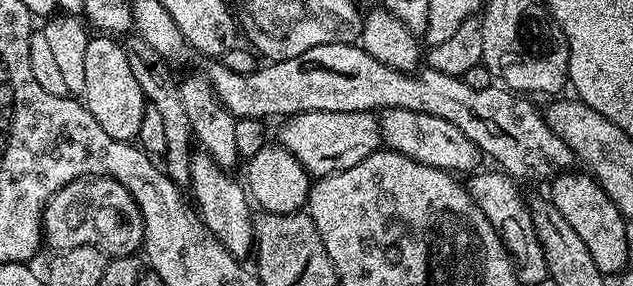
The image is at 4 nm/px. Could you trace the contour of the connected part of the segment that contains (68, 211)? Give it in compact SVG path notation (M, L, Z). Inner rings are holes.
M89 175L62 186L44 207L43 229L44 241L52 251L95 245L112 255L132 255L144 244L144 216L140 214L134 198L128 194L128 189L122 187L122 183L118 183L113 177Z

